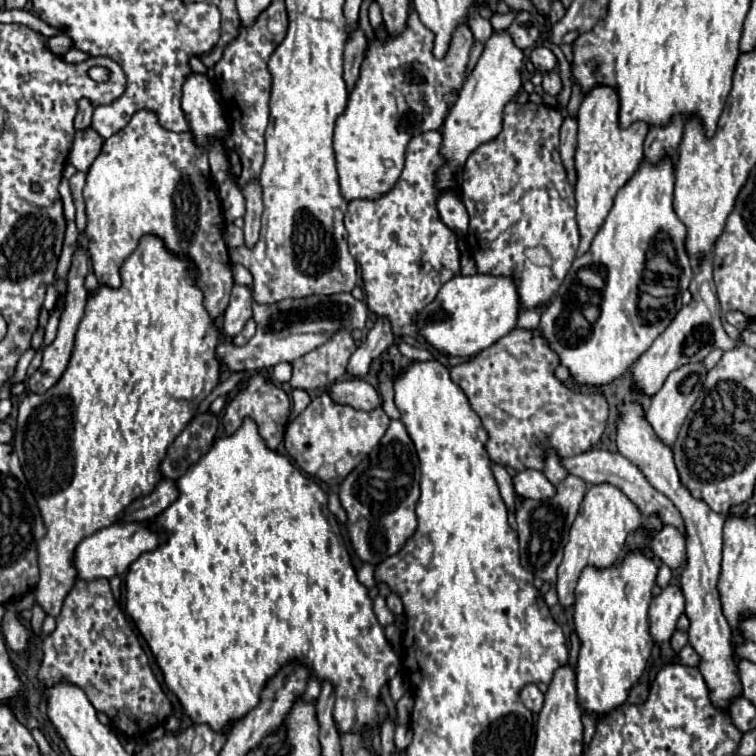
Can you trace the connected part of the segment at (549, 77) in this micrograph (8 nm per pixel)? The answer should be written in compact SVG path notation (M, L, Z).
M555 70L543 74L543 84L541 84L541 86L543 86L543 90L545 90L547 94L551 94L551 96L559 96L559 92L561 92L561 88L563 88L561 78L559 78L559 74L557 74Z

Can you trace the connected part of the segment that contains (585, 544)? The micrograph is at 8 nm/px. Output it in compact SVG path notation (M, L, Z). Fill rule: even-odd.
M611 484L591 486L583 498L577 520L571 526L571 536L565 546L563 562L559 566L559 580L555 584L559 602L563 606L573 606L573 600L575 600L573 590L583 566L597 566L597 568L611 566L623 554L627 536L635 532L637 528L641 528L641 524L643 524L643 514L617 486L611 486Z

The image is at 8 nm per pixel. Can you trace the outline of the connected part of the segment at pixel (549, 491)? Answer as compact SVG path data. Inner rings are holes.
M523 470L513 478L515 492L523 498L551 498L555 494L555 486L545 478L539 470Z

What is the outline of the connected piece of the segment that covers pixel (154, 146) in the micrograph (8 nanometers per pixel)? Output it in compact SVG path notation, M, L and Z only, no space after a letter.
M139 110L139 112L135 112L133 118L129 120L129 124L127 124L123 130L119 130L117 134L113 134L111 138L107 138L107 140L103 142L101 154L95 158L95 162L91 164L91 168L89 168L89 172L87 172L87 186L85 186L85 190L83 190L85 202L87 202L87 228L85 228L85 236L89 238L89 256L91 256L93 272L95 272L95 276L97 276L99 284L107 284L107 286L117 288L117 286L121 284L119 268L121 268L125 256L129 256L129 252L133 252L133 248L137 248L137 240L139 240L141 236L145 236L145 234L157 234L157 236L163 238L165 246L167 246L171 252L181 254L181 256L189 256L189 258L193 260L193 266L195 266L197 270L201 270L199 286L201 286L203 292L205 292L205 308L207 308L207 312L211 314L211 318L215 320L215 318L221 316L221 312L225 312L225 308L227 308L227 304L229 304L229 292L231 292L231 288L233 288L233 274L231 274L229 252L227 252L227 246L225 246L225 242L223 242L223 226L225 226L225 222L223 222L223 214L221 214L221 202L219 202L217 192L215 192L215 188L213 188L211 176L207 174L207 170L203 170L203 168L205 168L205 160L207 160L207 152L205 152L205 148L201 148L201 146L195 144L191 132L179 132L179 134L177 134L177 132L165 130L165 128L159 124L155 112L151 112L151 110Z

